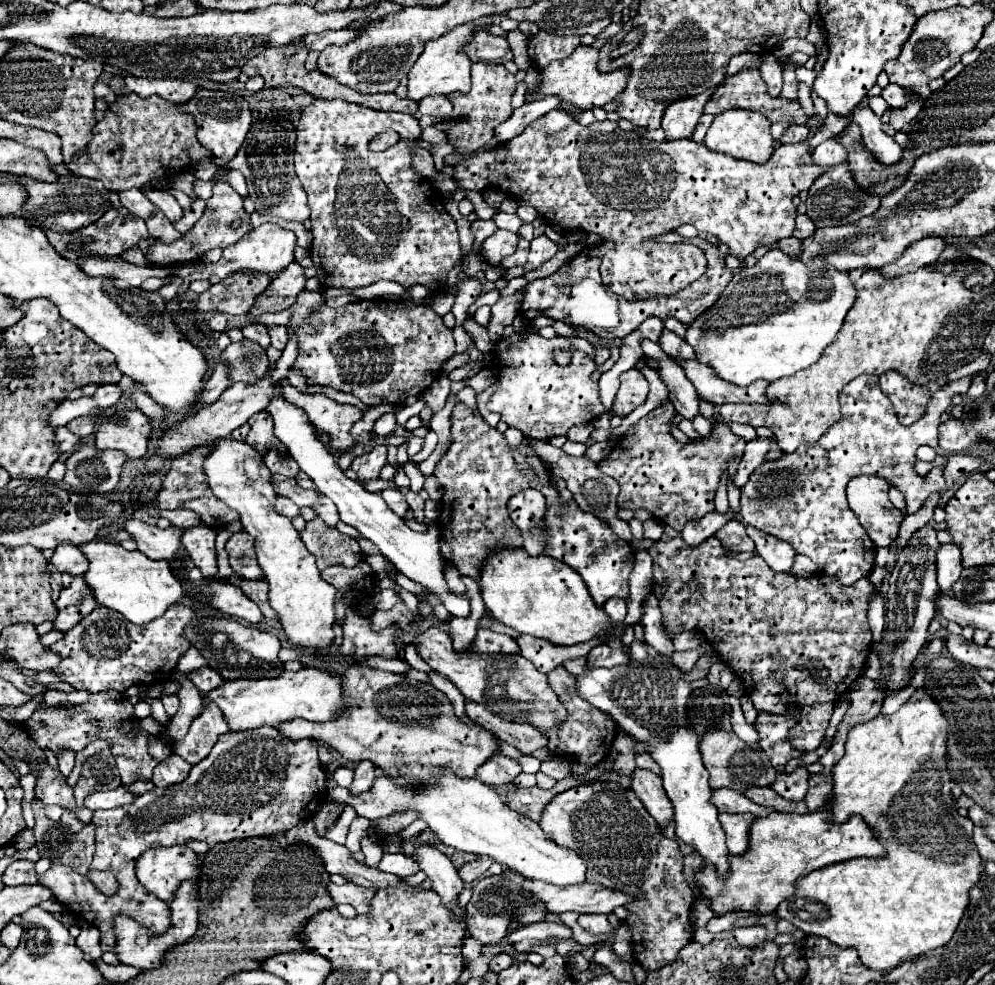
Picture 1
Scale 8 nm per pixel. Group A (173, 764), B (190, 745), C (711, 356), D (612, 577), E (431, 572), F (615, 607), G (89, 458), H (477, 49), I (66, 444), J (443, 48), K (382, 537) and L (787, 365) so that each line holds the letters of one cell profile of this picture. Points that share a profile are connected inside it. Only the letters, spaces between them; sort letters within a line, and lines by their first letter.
A
B
C L
D
E K
F
G
H
I
J

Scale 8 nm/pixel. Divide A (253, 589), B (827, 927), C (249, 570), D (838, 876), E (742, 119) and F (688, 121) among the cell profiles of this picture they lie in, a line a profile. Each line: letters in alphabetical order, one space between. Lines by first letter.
A
B D
C
E
F

